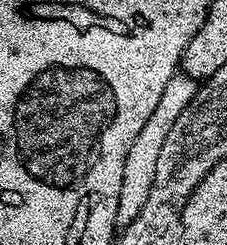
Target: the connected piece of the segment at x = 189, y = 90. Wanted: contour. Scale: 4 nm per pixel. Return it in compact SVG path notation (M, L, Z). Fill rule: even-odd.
M181 73L174 75L172 81L164 88L164 93L157 103L152 117L148 117L148 125L140 129L140 137L132 141L132 149L128 149L128 157L124 161L124 181L120 181L120 205L116 205L116 221L119 228L127 227L132 221L136 221L136 213L144 205L144 197L148 189L152 189L152 177L156 173L156 157L160 157L160 149L164 145L164 137L168 137L168 129L180 117L180 113L186 111L188 104L194 100L194 94L198 92L199 84Z

